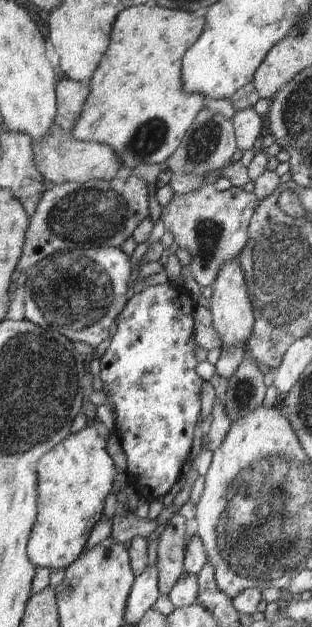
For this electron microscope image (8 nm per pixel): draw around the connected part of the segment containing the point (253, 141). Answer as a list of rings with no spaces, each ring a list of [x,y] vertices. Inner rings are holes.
[[[254,108],[238,110],[231,118],[237,141],[237,149],[258,148],[265,131],[262,129],[263,117]]]

